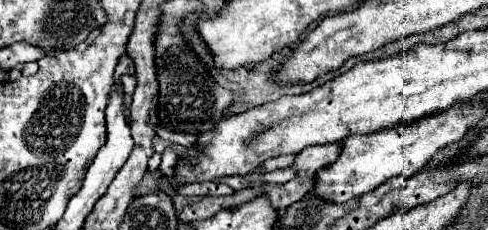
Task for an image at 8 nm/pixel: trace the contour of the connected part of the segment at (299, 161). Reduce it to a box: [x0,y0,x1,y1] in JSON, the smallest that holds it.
[292,144,340,176]

